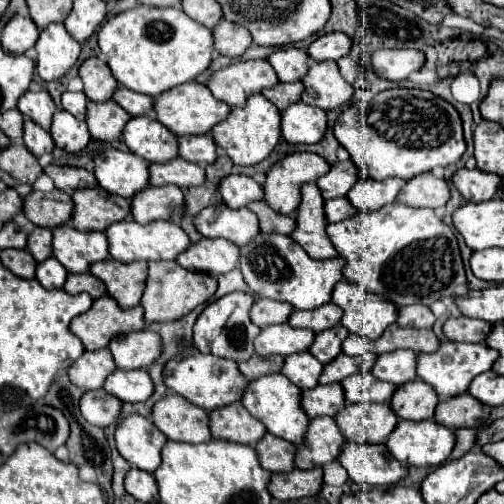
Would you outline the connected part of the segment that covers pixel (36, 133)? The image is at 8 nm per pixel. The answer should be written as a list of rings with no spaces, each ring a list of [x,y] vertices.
[[[25,118],[25,122],[23,122],[23,142],[25,142],[27,150],[33,152],[35,156],[51,152],[55,146],[51,142],[51,134],[47,134],[47,130],[43,130],[31,118]]]

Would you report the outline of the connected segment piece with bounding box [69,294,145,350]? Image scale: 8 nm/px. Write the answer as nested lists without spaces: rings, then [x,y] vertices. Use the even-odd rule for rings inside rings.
[[[105,294],[97,298],[93,306],[75,316],[71,322],[71,332],[83,342],[85,350],[101,350],[107,348],[115,336],[133,332],[143,328],[143,308],[121,308],[115,298]]]

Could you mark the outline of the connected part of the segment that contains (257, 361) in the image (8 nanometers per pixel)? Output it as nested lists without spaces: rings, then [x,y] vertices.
[[[253,354],[249,360],[245,362],[239,362],[237,364],[241,374],[247,378],[247,380],[255,380],[263,374],[273,374],[273,372],[281,372],[283,368],[283,356],[275,354],[275,356],[259,356],[259,354]]]

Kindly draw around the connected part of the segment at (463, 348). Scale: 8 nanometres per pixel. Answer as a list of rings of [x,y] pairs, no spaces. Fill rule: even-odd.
[[[441,342],[439,350],[435,352],[419,352],[417,354],[417,376],[427,382],[439,398],[451,398],[467,392],[467,386],[473,382],[475,376],[491,370],[493,362],[497,360],[497,352],[491,350],[487,344],[469,344],[469,342]]]

